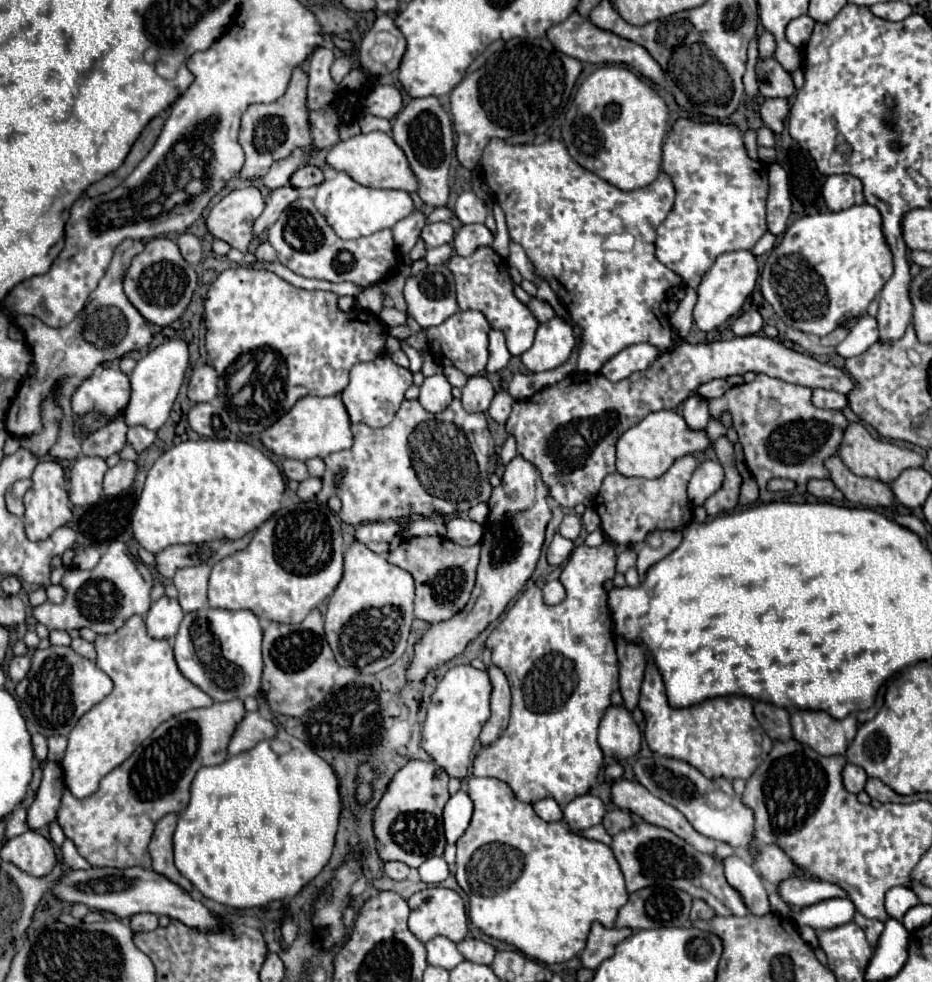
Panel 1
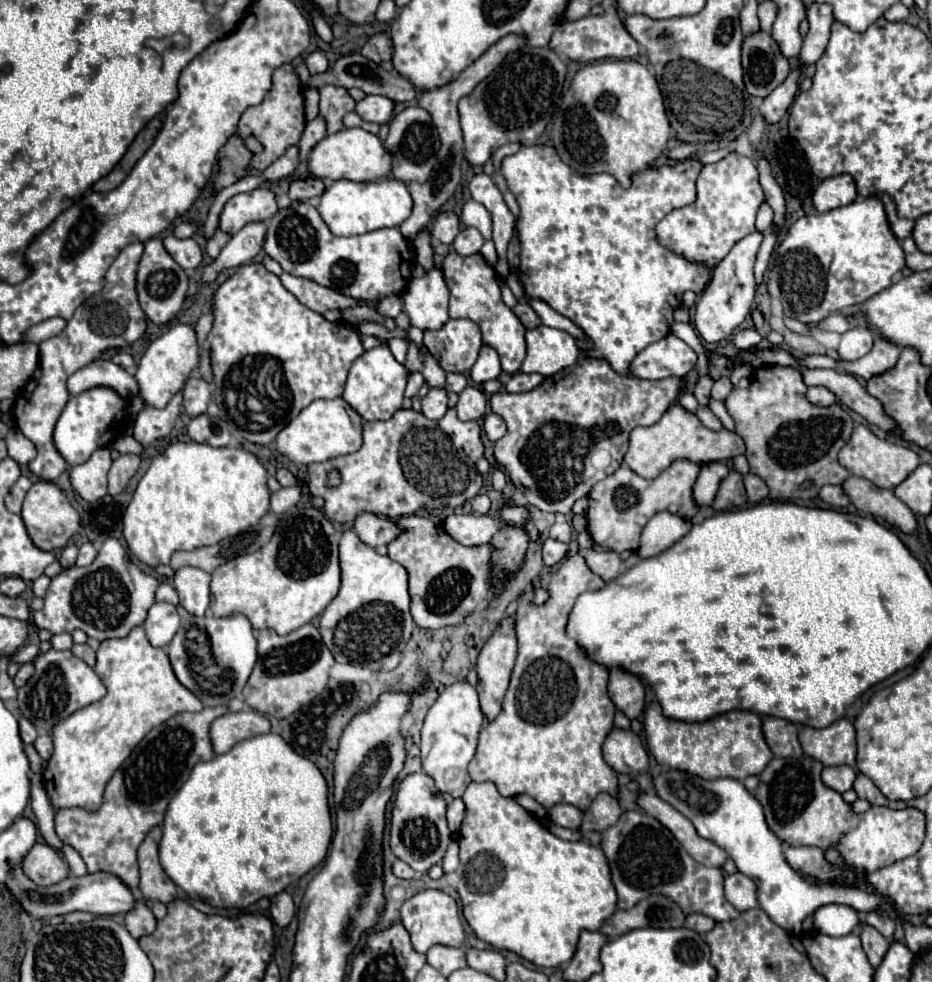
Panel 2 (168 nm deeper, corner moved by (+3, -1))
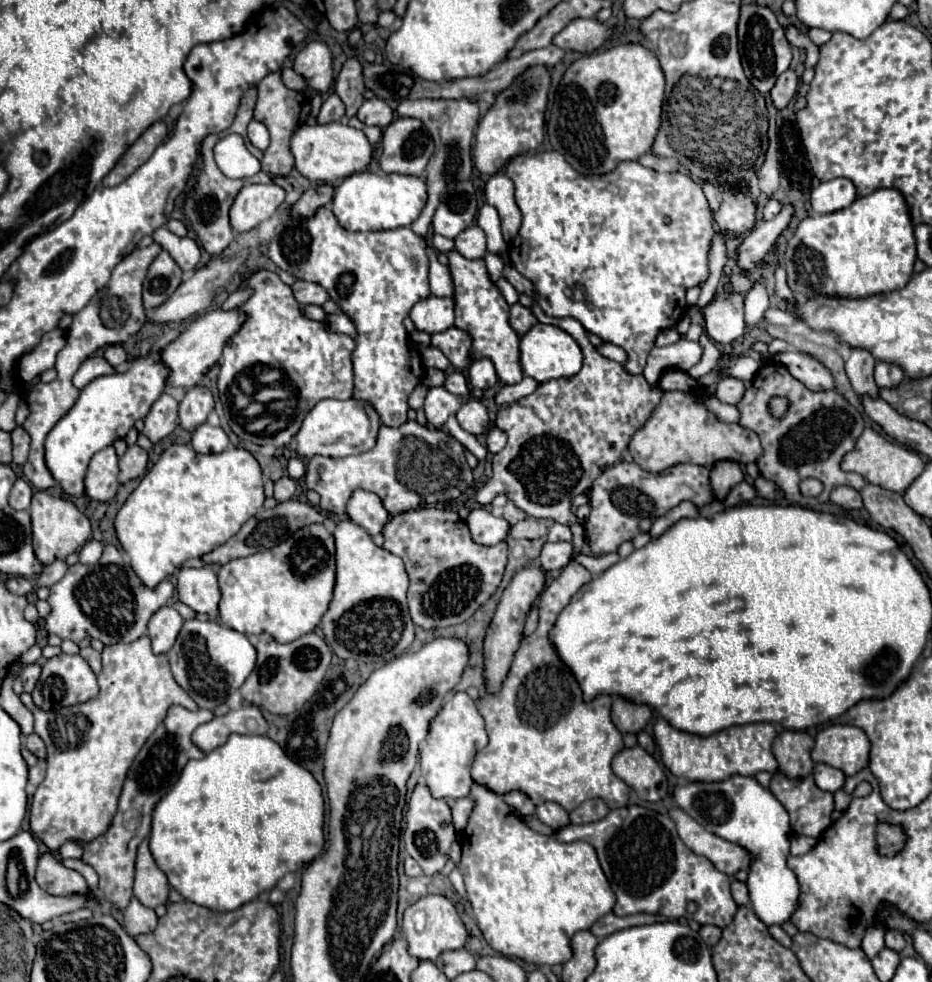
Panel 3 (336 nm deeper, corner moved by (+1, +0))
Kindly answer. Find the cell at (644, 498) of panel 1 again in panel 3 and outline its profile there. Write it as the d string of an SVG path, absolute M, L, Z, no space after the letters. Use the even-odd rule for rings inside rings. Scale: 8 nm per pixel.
M620 461L606 467L590 489L590 515L584 521L586 539L594 555L616 551L620 543L632 541L638 533L644 533L652 523L666 515L682 501L692 501L696 507L704 507L714 501L710 489L710 469L700 465L674 465L662 473L648 473L636 463Z

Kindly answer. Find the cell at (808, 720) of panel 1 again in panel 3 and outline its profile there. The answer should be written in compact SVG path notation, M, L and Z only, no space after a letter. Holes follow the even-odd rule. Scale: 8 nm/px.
M830 725L816 735L812 759L840 769L846 777L868 767L870 741L866 733L850 725Z

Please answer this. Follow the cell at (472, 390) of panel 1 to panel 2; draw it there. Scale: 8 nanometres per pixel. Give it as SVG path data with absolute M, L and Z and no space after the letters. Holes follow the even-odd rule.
M466 386L460 392L460 400L456 404L458 410L458 418L460 420L478 420L486 414L486 394L478 388L478 386Z

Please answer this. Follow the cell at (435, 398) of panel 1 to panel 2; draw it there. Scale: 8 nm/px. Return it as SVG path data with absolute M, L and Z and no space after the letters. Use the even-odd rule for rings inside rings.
M430 388L422 398L422 414L430 420L440 420L448 408L448 396L444 388Z

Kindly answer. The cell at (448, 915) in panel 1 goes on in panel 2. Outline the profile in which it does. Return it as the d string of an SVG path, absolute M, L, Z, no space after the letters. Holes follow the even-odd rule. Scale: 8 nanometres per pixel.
M422 890L414 894L402 904L400 914L402 914L402 924L408 930L416 952L428 952L428 948L434 944L444 944L454 948L460 948L464 944L464 930L458 916L456 900L442 890Z

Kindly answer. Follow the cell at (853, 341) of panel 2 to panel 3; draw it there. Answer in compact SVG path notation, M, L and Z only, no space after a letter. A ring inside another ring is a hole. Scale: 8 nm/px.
M852 349L850 359L846 361L846 375L856 391L856 395L868 395L872 399L878 399L878 385L874 381L874 367L876 359L866 353L866 349Z

